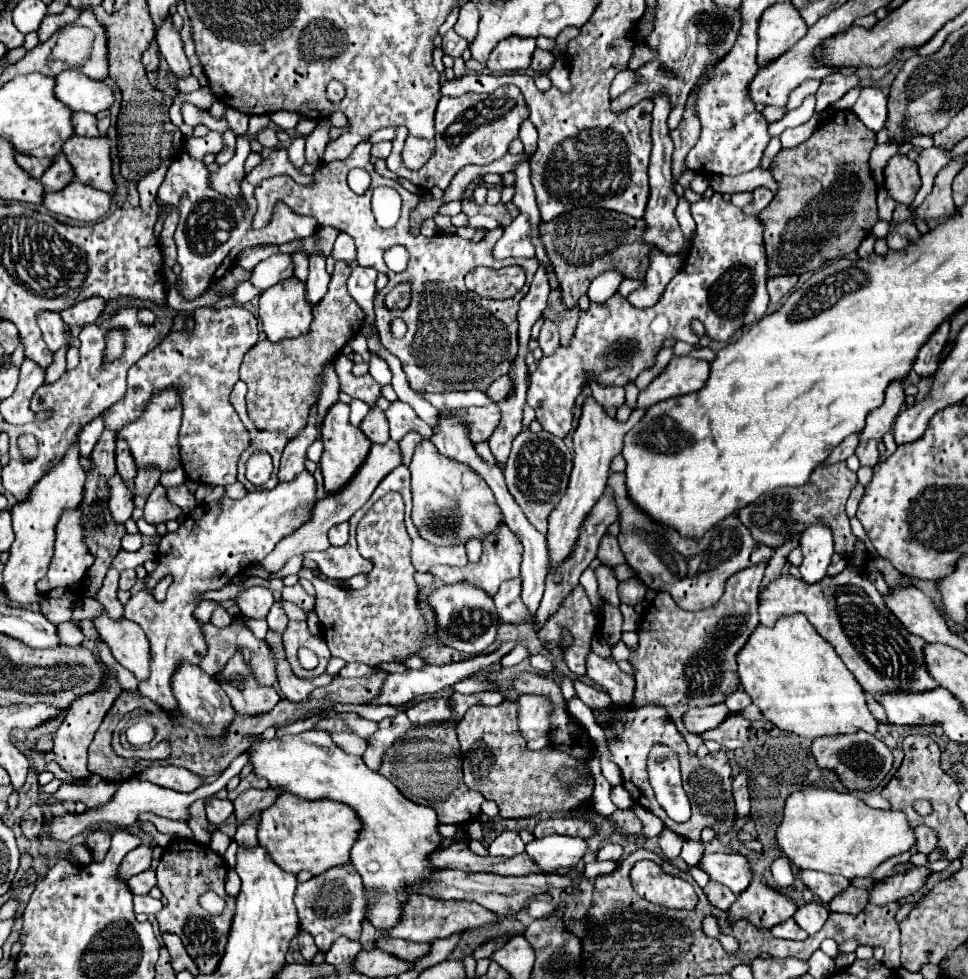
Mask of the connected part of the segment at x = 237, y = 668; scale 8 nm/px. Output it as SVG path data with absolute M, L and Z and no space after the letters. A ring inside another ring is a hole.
M236 652L234 658L226 664L218 682L230 696L234 710L242 716L266 714L280 702L280 696L274 688L266 688L254 680L240 652Z

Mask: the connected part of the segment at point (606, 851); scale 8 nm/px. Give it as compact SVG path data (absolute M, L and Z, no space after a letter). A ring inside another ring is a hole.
M606 844L598 854L596 854L596 860L602 862L602 860L614 860L618 862L622 858L622 846L620 844Z

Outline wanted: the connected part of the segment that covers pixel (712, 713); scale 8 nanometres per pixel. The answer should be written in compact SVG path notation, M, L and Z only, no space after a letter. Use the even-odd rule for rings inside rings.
M716 704L714 708L690 708L690 712L686 712L686 728L690 728L690 732L694 734L702 734L706 730L714 730L722 724L722 720L726 720L730 714L730 710L726 708L726 704Z

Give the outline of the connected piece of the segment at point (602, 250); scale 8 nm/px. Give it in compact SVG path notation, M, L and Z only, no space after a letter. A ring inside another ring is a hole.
M572 208L556 220L540 222L540 240L560 282L562 304L566 308L576 308L580 296L588 292L590 282L606 270L618 270L624 278L642 280L652 250L652 244L642 240L644 230L644 220L602 208Z

